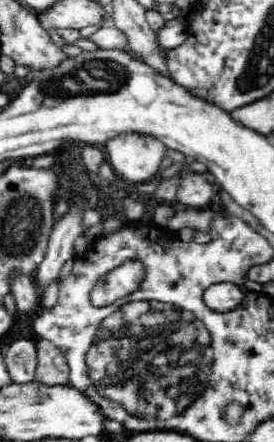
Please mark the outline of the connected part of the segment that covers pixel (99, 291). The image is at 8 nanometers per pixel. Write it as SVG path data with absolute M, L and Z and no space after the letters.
M133 260L122 263L118 272L107 273L94 285L90 300L94 307L107 307L139 289L145 277L145 269Z

